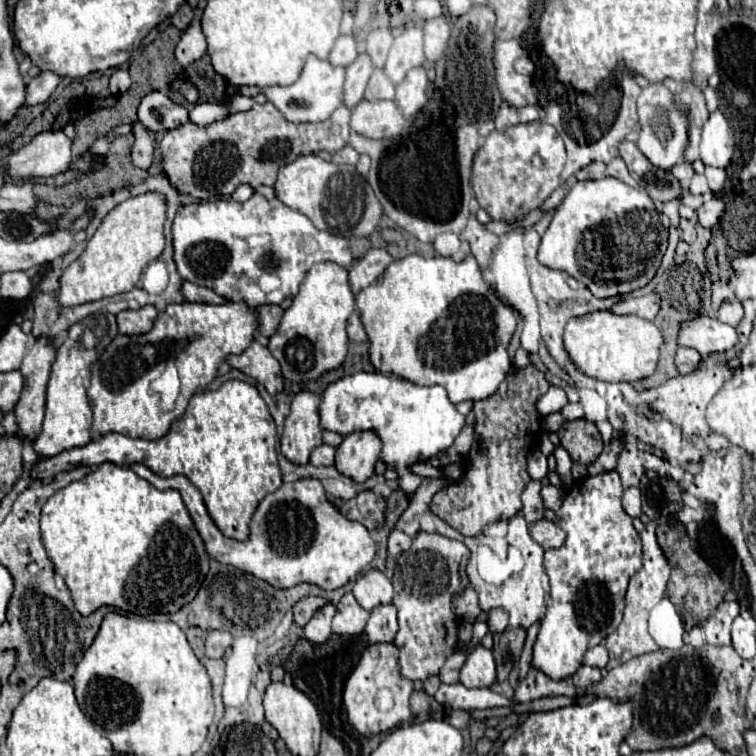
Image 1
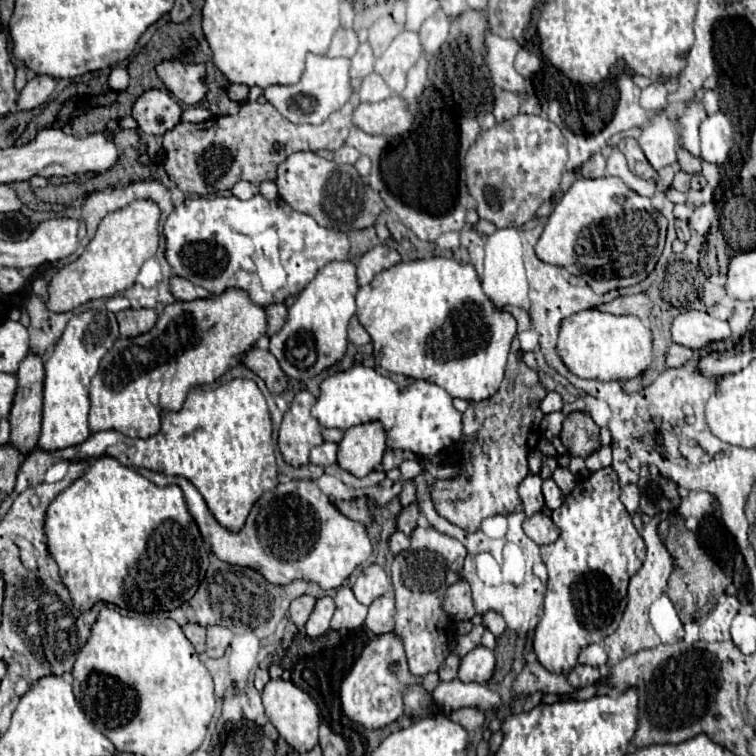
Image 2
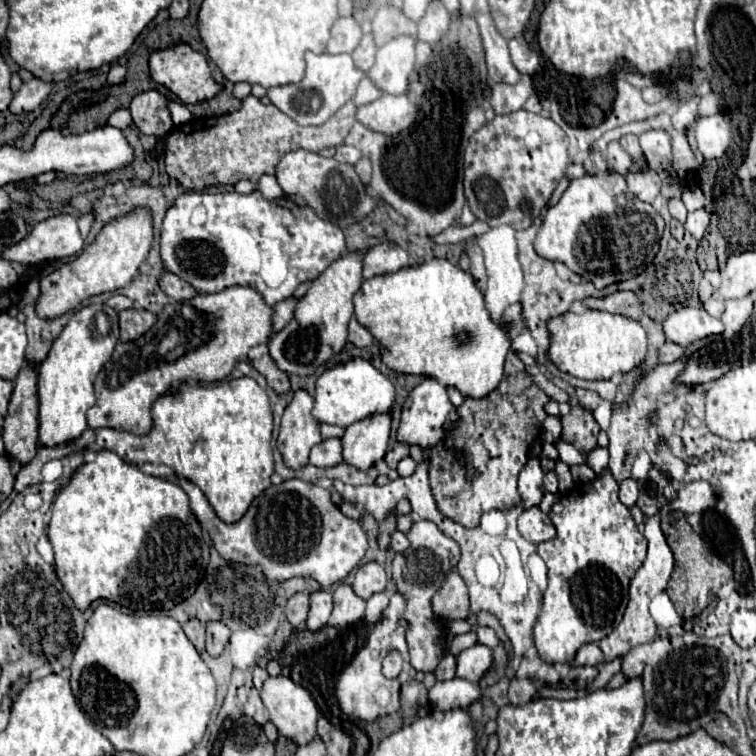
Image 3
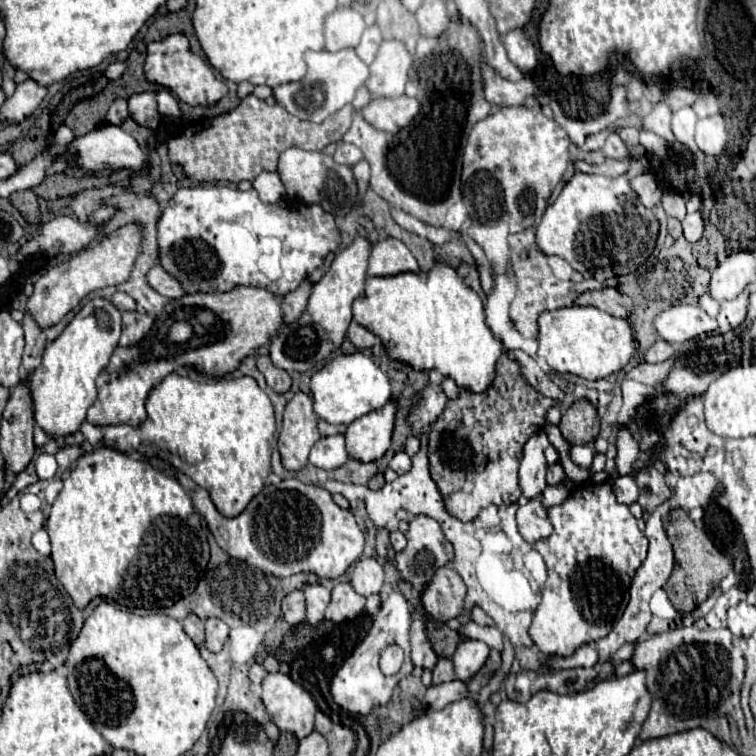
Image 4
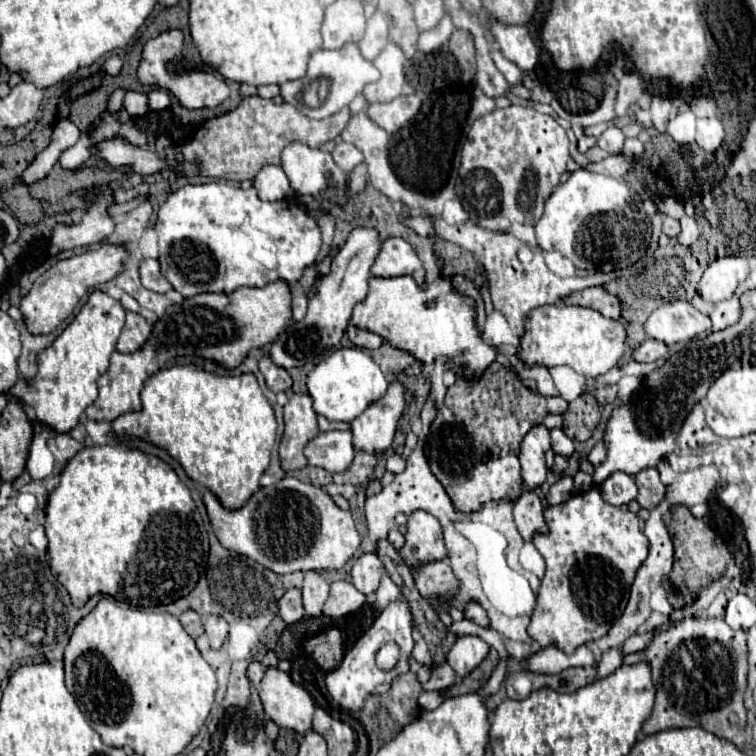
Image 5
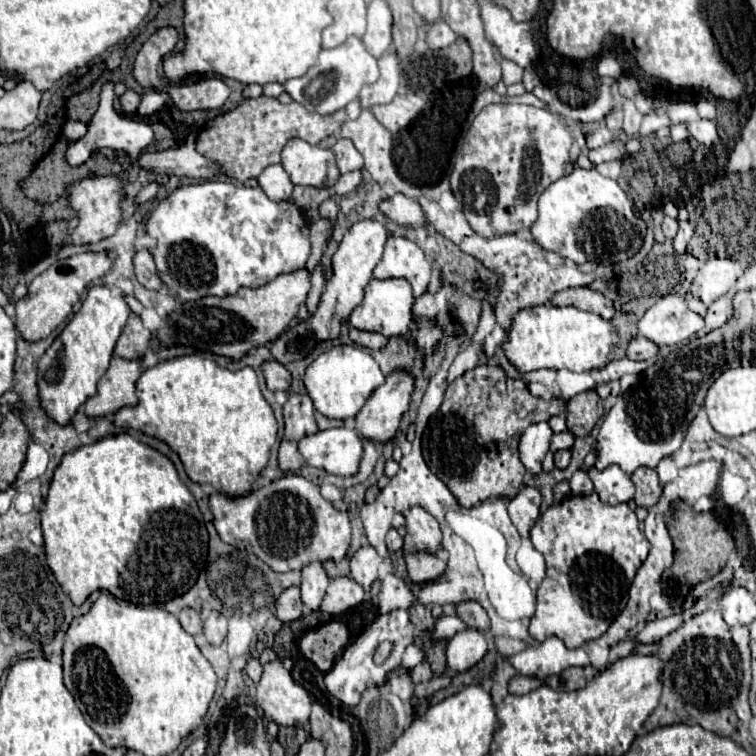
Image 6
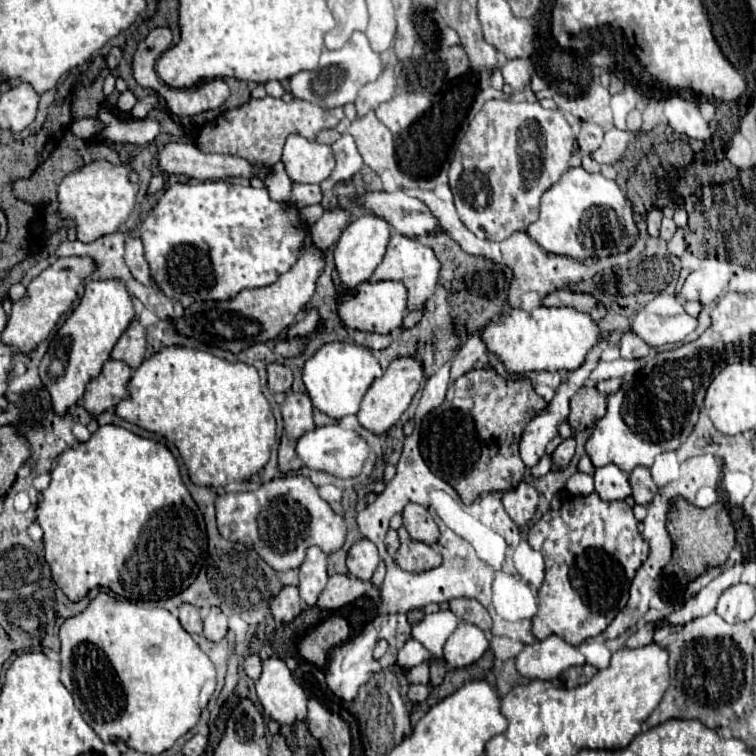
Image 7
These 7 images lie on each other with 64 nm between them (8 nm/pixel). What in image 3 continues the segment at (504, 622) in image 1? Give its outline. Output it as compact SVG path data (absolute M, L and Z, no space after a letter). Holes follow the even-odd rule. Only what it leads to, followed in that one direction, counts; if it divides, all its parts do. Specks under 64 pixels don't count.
M478 612L478 624L496 630L498 638L504 638L504 628L502 628L500 620L498 620L494 614L490 614L490 612Z

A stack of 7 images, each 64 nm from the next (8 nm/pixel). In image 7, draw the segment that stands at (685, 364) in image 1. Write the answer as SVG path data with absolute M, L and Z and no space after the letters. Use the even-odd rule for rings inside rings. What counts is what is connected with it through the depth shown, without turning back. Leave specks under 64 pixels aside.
M634 332L624 334L624 338L620 340L620 356L622 358L644 358L650 354L650 350L652 348Z

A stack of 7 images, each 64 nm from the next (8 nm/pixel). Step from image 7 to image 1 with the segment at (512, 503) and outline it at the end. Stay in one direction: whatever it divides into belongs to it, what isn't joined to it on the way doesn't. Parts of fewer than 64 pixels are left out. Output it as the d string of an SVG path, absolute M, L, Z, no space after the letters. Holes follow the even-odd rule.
M540 520L540 522L532 524L530 534L544 550L560 548L564 544L564 540L566 540L564 530L560 526L556 526L554 522L548 522L548 520Z

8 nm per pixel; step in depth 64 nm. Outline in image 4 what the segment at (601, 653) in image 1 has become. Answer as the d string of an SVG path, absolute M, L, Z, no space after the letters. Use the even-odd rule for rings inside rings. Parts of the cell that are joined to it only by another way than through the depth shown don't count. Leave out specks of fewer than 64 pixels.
M592 644L580 646L570 658L548 658L550 668L578 668L578 666L596 666L598 650Z

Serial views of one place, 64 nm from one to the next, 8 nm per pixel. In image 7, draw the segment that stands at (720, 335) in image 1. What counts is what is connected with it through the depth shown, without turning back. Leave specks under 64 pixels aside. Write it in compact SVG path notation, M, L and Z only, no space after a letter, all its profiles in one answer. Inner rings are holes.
M658 294L644 310L636 316L632 332L638 334L650 346L678 344L684 342L690 332L698 326L698 318L690 316L678 296Z

